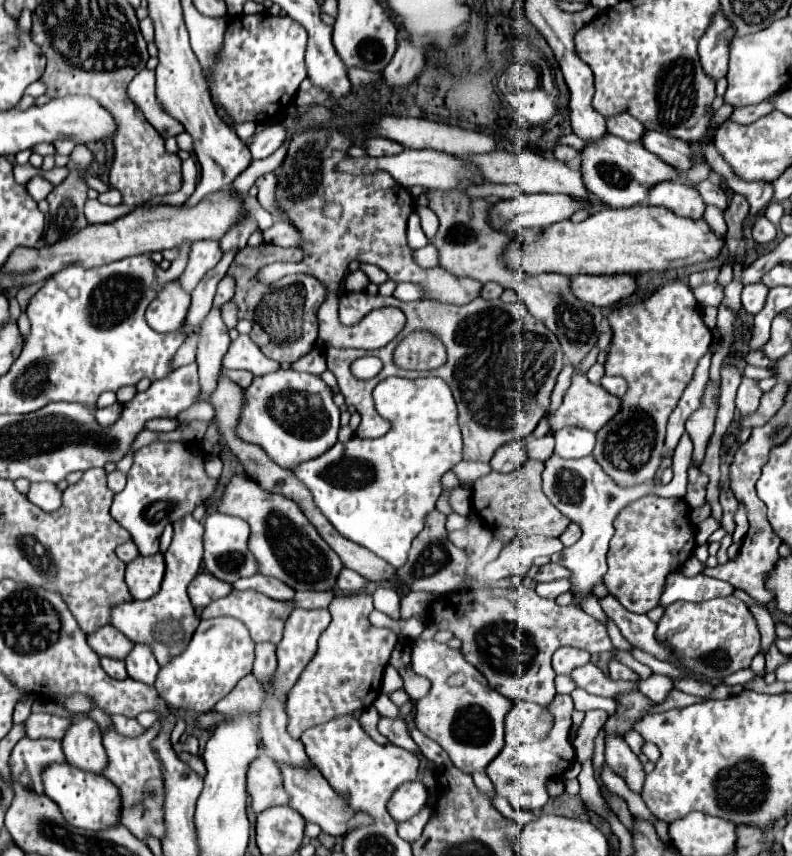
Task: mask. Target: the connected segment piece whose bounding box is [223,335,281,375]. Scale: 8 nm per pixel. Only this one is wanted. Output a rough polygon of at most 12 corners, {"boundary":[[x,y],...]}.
{"boundary":[[239,335],[223,357],[227,369],[253,375],[281,369],[267,359],[249,335]]}

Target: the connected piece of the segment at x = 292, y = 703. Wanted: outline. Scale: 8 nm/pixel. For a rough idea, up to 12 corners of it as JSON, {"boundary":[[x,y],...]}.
{"boundary":[[339,593],[285,703],[287,731],[365,711],[397,635]]}

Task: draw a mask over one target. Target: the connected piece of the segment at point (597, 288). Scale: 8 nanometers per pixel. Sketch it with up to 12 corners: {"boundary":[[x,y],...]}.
{"boundary":[[577,275],[573,295],[597,307],[629,297],[631,275]]}

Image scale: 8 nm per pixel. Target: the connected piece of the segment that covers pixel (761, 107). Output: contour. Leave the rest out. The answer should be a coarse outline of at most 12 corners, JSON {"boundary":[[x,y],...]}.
{"boundary":[[769,101],[741,107],[729,115],[729,121],[751,123],[775,111]]}

